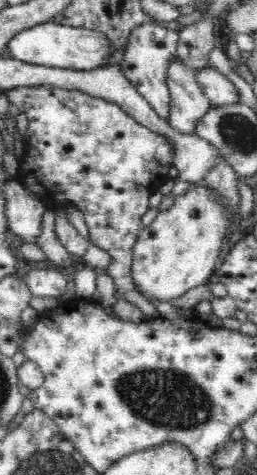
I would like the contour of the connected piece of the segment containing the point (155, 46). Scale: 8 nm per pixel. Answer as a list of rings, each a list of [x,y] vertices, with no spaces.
[[[148,19],[131,32],[119,61],[124,77],[130,80],[130,84],[166,121],[170,118],[171,100],[169,87],[167,86],[167,73],[173,57],[176,55],[178,39],[179,31],[177,27]]]

